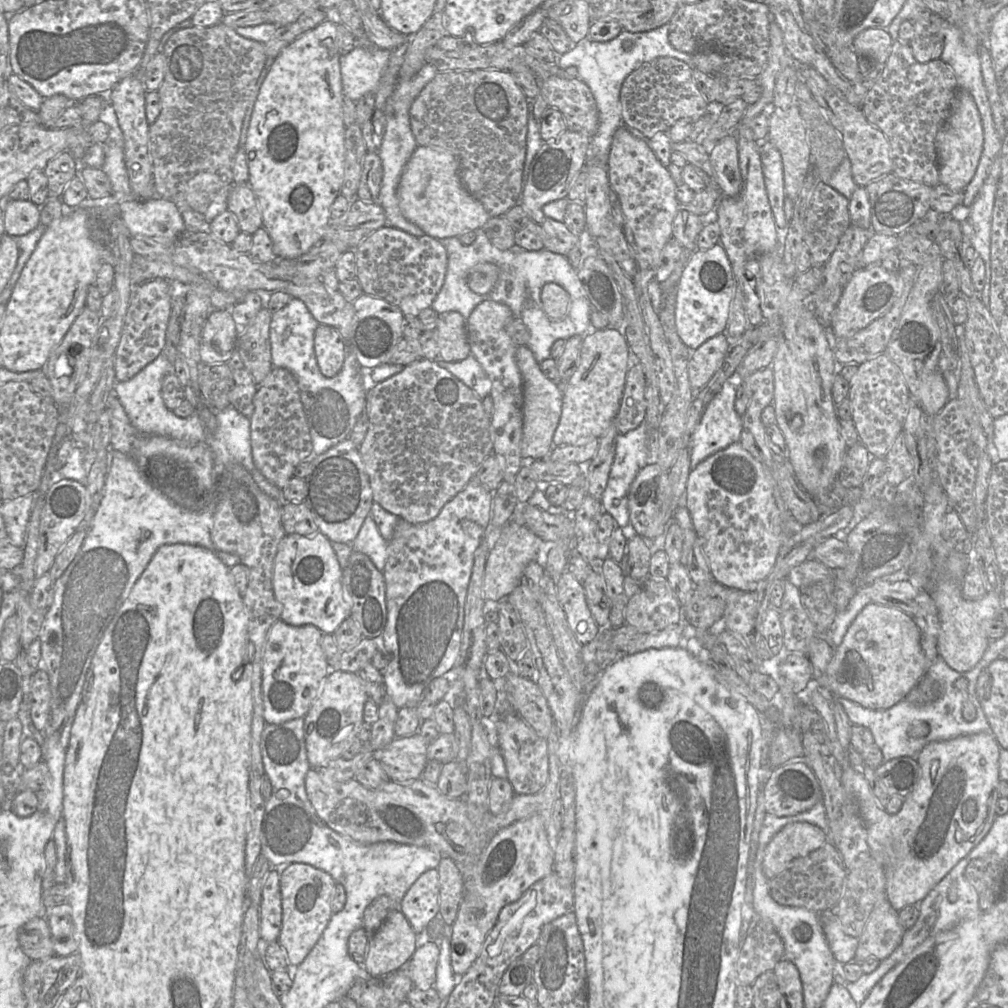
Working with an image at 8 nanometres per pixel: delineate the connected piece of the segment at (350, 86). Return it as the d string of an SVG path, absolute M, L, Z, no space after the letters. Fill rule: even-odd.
M356 44L352 51L340 55L343 94L355 102L368 93L376 94L391 52Z

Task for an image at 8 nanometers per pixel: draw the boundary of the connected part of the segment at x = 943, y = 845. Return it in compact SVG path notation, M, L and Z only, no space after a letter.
M812 690L808 696L809 705L822 718L830 742L831 756L842 768L841 784L844 790L857 800L860 815L867 830L867 844L871 855L884 867L886 876L886 897L891 906L899 911L908 905L918 905L948 872L986 836L996 817L999 798L999 756L1000 746L991 732L963 735L945 741L930 742L917 757L918 779L913 790L904 798L900 810L888 814L877 803L861 770L850 765L841 747L835 728L835 721L829 702Z

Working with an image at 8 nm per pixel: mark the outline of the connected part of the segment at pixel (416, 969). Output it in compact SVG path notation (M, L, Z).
M429 941L416 948L407 963L407 971L414 987L420 990L434 988L439 953L440 949L437 941Z

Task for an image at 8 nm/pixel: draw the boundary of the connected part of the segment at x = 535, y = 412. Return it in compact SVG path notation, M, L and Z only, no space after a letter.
M518 345L516 362L523 379L523 433L521 455L524 459L536 460L548 458L553 449L553 436L562 413L563 394L556 383L548 379L540 369L527 345Z

